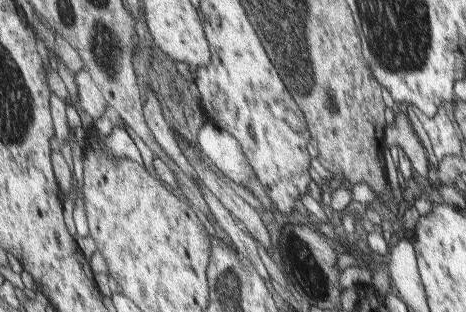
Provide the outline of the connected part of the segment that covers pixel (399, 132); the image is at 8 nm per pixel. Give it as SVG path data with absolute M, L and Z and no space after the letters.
M403 110L402 113L404 115L396 115L393 123L386 124L385 138L382 139L382 143L387 148L391 146L400 148L408 157L413 170L426 177L429 162L426 161L420 138L416 137L416 132Z

